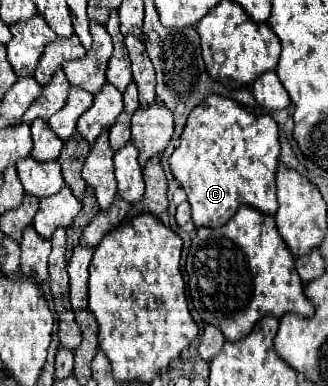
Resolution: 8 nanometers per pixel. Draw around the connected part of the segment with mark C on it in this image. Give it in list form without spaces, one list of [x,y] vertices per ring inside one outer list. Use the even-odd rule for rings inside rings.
[[[218,94],[208,96],[200,106],[196,106],[190,112],[186,128],[180,136],[180,146],[170,156],[172,174],[188,194],[194,224],[198,228],[200,226],[206,226],[206,228],[224,226],[242,204],[248,204],[266,214],[276,214],[278,202],[276,202],[274,176],[276,176],[276,168],[278,168],[278,154],[280,154],[278,124],[274,122],[274,118],[270,114],[254,116],[254,114],[246,112],[234,100],[222,98]]]

